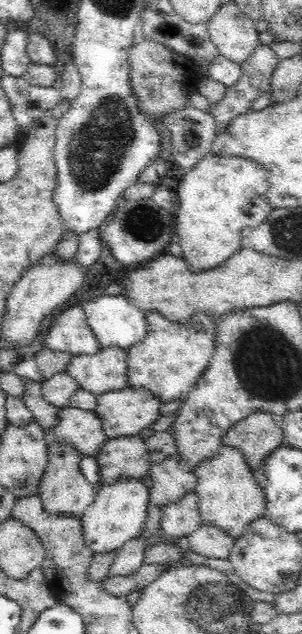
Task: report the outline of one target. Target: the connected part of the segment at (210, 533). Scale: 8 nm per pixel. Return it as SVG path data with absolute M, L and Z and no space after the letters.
M201 524L198 530L192 532L185 538L185 543L190 545L190 551L195 559L198 556L206 556L206 558L229 558L230 551L235 545L236 538L226 534L219 527Z

